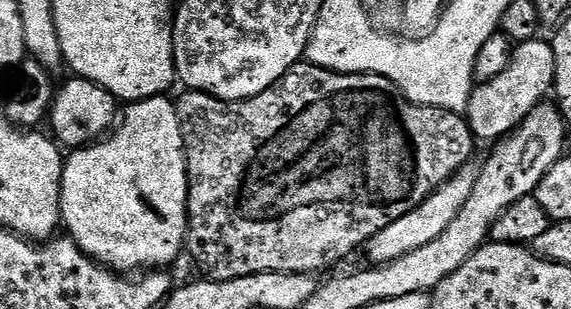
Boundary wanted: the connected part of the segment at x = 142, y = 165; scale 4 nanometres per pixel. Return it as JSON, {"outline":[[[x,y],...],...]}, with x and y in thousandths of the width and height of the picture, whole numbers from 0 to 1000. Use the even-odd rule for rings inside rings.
{"outline":[[[273,307],[224,337],[196,434],[123,502],[107,576],[107,706],[112,744],[121,744],[119,770],[130,773],[151,825],[207,883],[289,871],[315,832],[317,812],[320,825],[331,757],[331,534],[324,521],[317,385],[301,317]]]}

